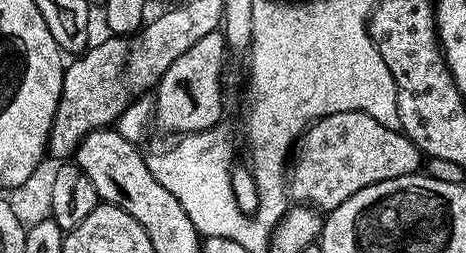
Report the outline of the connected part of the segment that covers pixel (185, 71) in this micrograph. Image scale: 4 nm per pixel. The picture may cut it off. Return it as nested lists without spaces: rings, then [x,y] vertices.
[[[220,30],[207,33],[203,41],[195,41],[167,73],[163,73],[161,82],[155,88],[155,123],[161,131],[170,131],[173,137],[182,135],[200,135],[203,131],[212,131],[221,119],[221,70],[225,67],[227,44]]]

